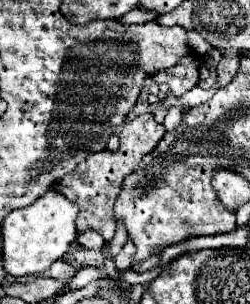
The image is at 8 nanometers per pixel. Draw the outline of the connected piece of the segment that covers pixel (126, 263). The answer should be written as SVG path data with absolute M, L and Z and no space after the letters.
M127 242L123 246L123 250L115 256L115 266L117 266L117 270L131 268L131 242Z

